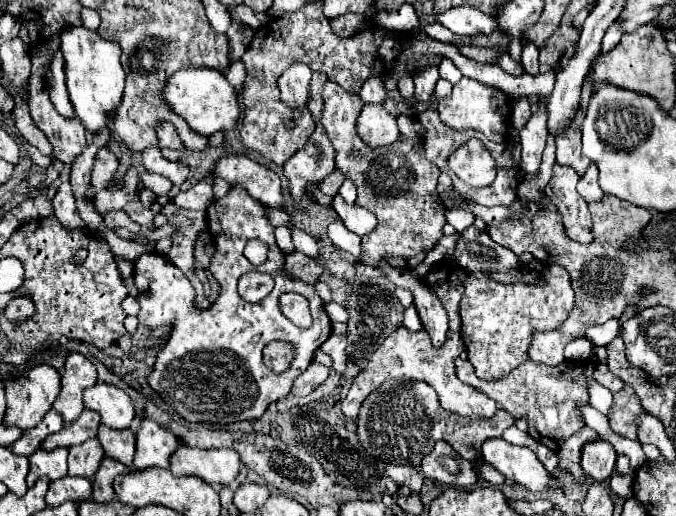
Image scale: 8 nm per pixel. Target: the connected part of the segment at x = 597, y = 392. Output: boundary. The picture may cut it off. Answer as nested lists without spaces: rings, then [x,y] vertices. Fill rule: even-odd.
[[[590,382],[588,392],[590,392],[590,404],[596,410],[600,410],[602,414],[610,414],[610,408],[612,408],[612,392],[608,388],[600,386],[598,382]]]

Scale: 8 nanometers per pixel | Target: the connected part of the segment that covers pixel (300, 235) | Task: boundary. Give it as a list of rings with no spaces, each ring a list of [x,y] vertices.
[[[292,226],[290,230],[292,230],[292,240],[294,240],[296,250],[298,250],[298,252],[302,252],[302,254],[306,254],[306,256],[318,258],[318,254],[320,254],[320,252],[318,252],[318,244],[316,244],[314,236],[310,236],[308,232],[304,232],[304,230],[296,228],[296,226]]]

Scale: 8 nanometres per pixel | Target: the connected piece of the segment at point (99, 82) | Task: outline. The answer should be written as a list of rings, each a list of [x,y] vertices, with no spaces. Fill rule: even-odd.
[[[78,26],[68,28],[60,36],[60,48],[66,60],[66,86],[76,116],[82,120],[88,132],[100,134],[114,122],[114,112],[122,104],[126,74],[120,64],[120,46],[116,42],[104,40],[94,30]]]

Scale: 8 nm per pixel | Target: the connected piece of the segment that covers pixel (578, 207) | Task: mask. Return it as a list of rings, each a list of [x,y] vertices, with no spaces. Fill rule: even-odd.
[[[554,164],[552,180],[546,186],[546,196],[560,210],[566,232],[578,242],[590,242],[590,212],[584,198],[578,194],[576,184],[580,176],[570,166]]]

